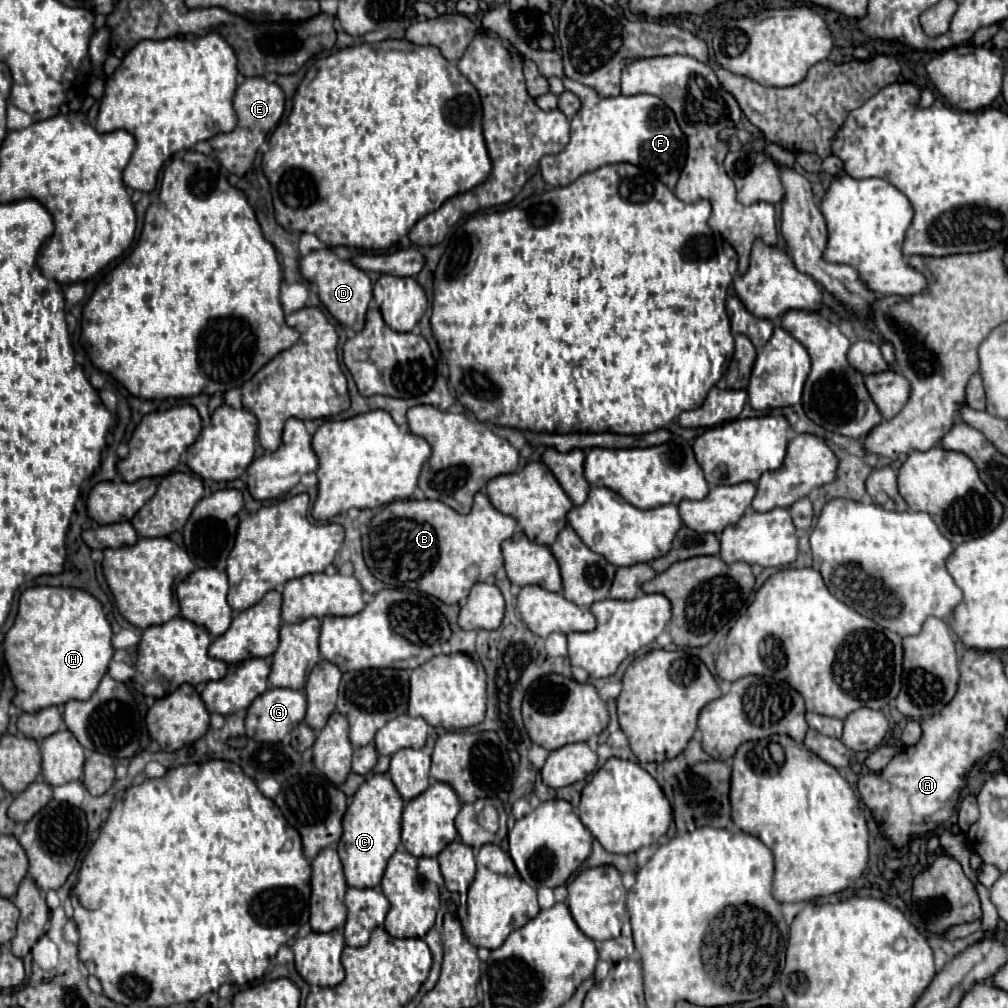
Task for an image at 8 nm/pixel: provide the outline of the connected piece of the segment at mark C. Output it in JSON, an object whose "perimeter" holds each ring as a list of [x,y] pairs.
{"perimeter":[[[373,774],[359,786],[351,806],[343,816],[343,836],[337,846],[345,870],[345,880],[349,886],[355,888],[379,886],[387,860],[401,842],[401,812],[403,800],[395,784],[391,782],[389,774]]]}

